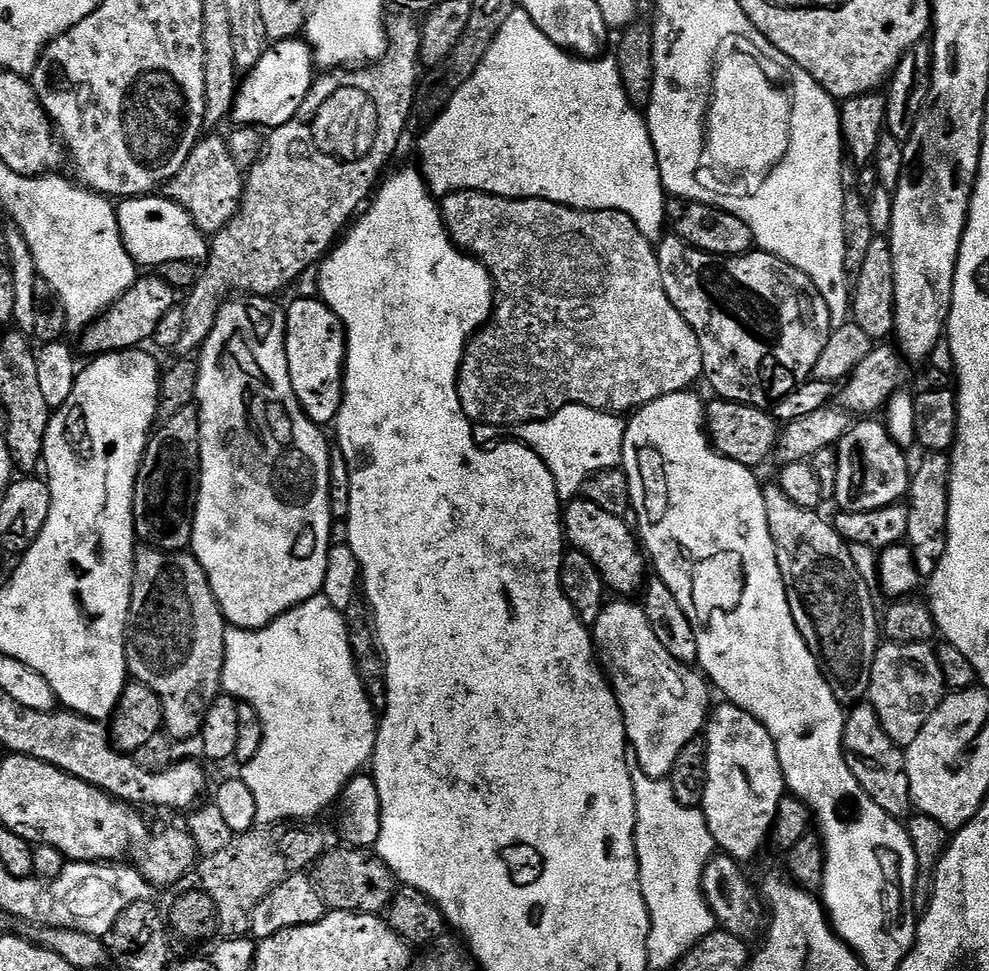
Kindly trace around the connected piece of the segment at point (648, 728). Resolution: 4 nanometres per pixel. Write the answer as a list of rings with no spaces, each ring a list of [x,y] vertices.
[[[616,598],[613,604],[611,601],[601,608],[590,628],[592,643],[599,663],[606,669],[616,707],[620,711],[626,744],[631,755],[633,752],[640,763],[639,771],[655,780],[663,780],[681,759],[680,751],[688,740],[684,732],[699,733],[706,723],[704,692],[700,689],[701,677],[696,675],[697,677],[692,676],[689,680],[684,680],[683,674],[680,673],[681,665],[664,649],[662,642],[654,638],[654,630],[650,630],[650,622],[643,607],[639,603],[627,604],[624,600],[627,599]]]

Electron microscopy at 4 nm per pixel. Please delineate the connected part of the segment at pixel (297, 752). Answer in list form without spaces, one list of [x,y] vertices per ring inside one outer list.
[[[323,595],[310,598],[302,602],[289,612],[284,612],[274,622],[270,622],[265,628],[249,630],[247,628],[232,628],[224,634],[224,669],[220,683],[223,691],[237,701],[248,704],[256,713],[260,722],[261,734],[260,744],[256,753],[251,756],[243,766],[244,773],[242,779],[245,786],[254,796],[254,806],[256,807],[256,824],[267,826],[269,824],[279,824],[281,822],[304,822],[307,816],[316,816],[323,808],[328,808],[339,801],[344,787],[353,776],[361,771],[360,768],[369,763],[372,757],[372,741],[378,723],[377,717],[372,716],[372,704],[368,701],[368,692],[364,689],[364,684],[360,681],[360,676],[356,673],[356,668],[352,665],[352,648],[348,645],[348,636],[344,633],[344,624],[340,621],[341,613],[335,608],[326,606]]]

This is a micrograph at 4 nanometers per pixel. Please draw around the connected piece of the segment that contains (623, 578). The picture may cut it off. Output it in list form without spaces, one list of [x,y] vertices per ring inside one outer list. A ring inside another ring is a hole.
[[[583,498],[572,500],[569,504],[567,501],[562,508],[562,523],[567,543],[575,551],[581,552],[585,559],[593,565],[605,589],[612,591],[613,588],[616,594],[628,594],[624,592],[632,592],[636,587],[637,591],[645,579],[646,560],[629,521],[628,524],[626,521],[624,516],[610,514],[594,506],[594,502]]]

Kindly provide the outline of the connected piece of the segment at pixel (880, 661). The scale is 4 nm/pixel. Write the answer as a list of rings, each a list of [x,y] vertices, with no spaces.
[[[881,643],[870,669],[867,703],[876,711],[881,729],[890,737],[911,737],[920,731],[926,714],[940,703],[946,689],[940,679],[935,651],[928,644]]]

